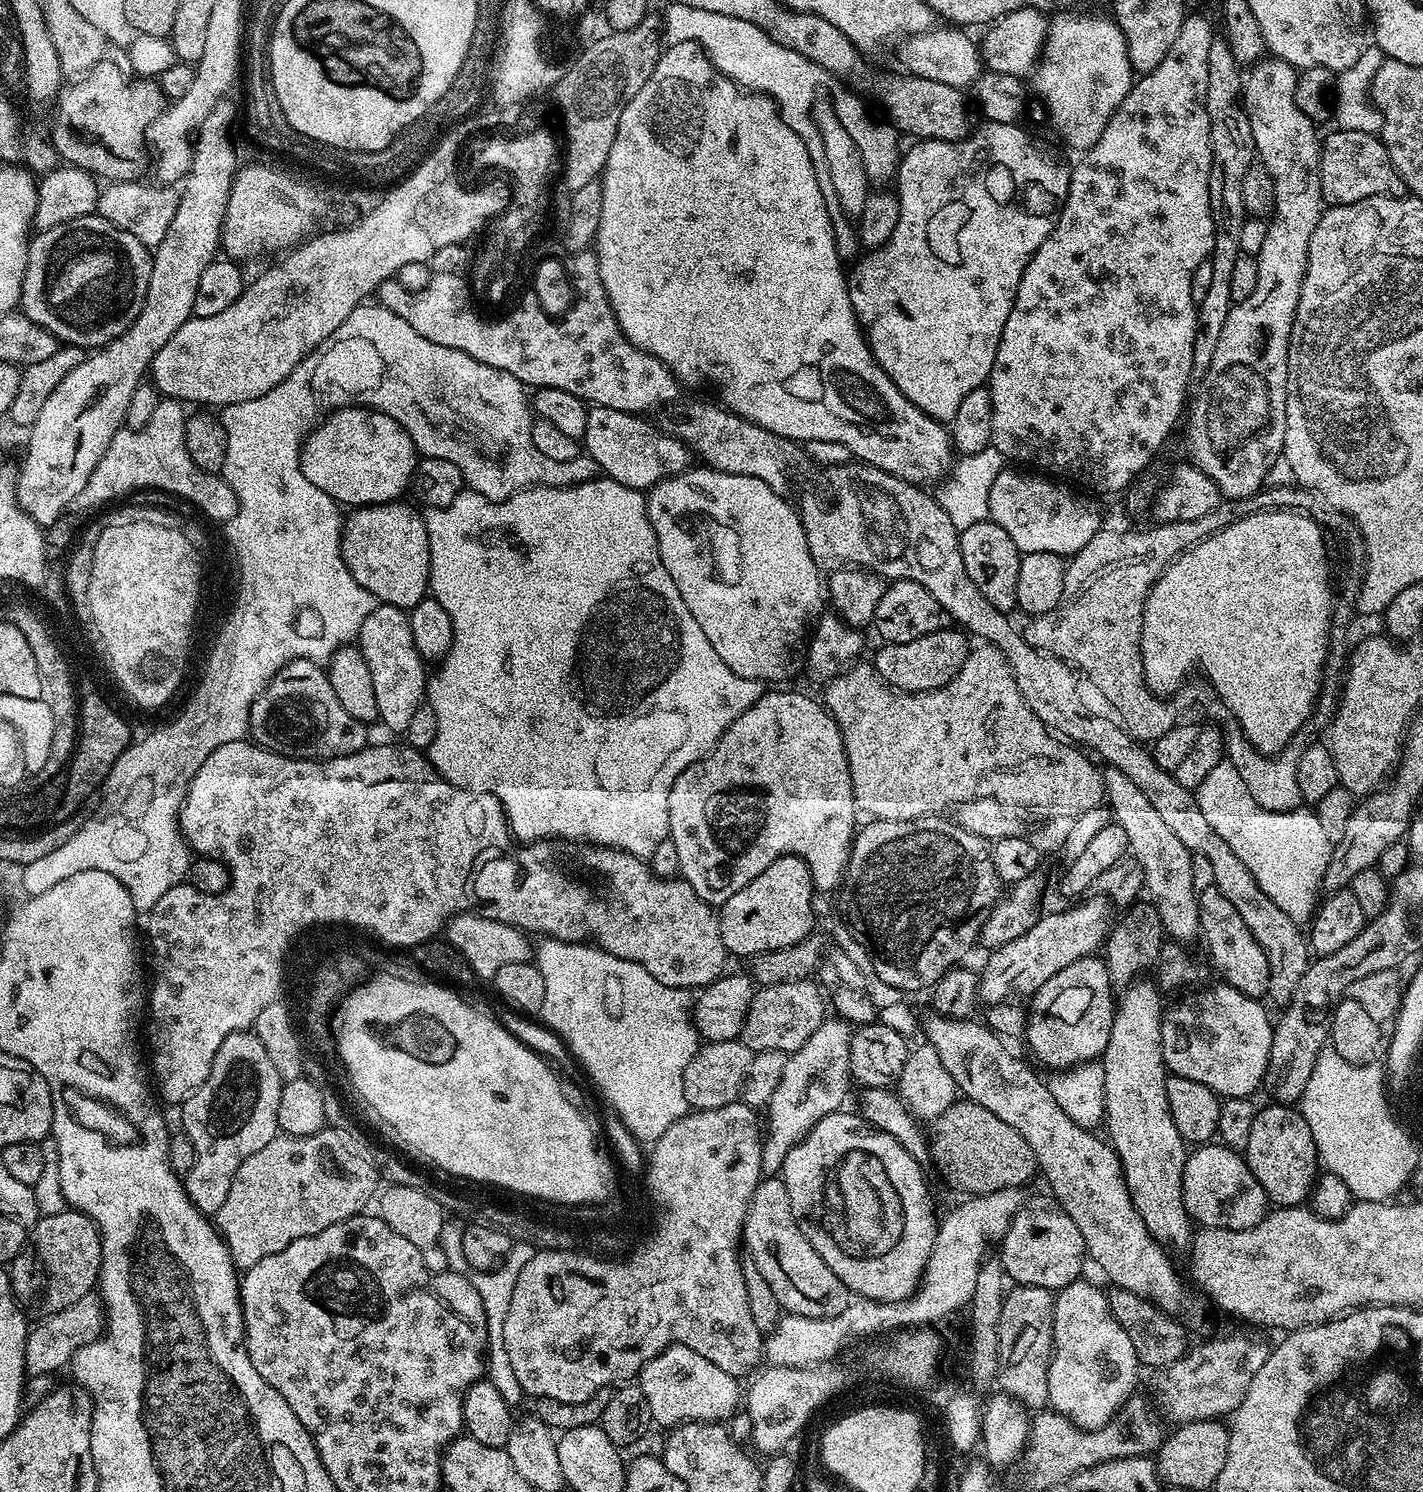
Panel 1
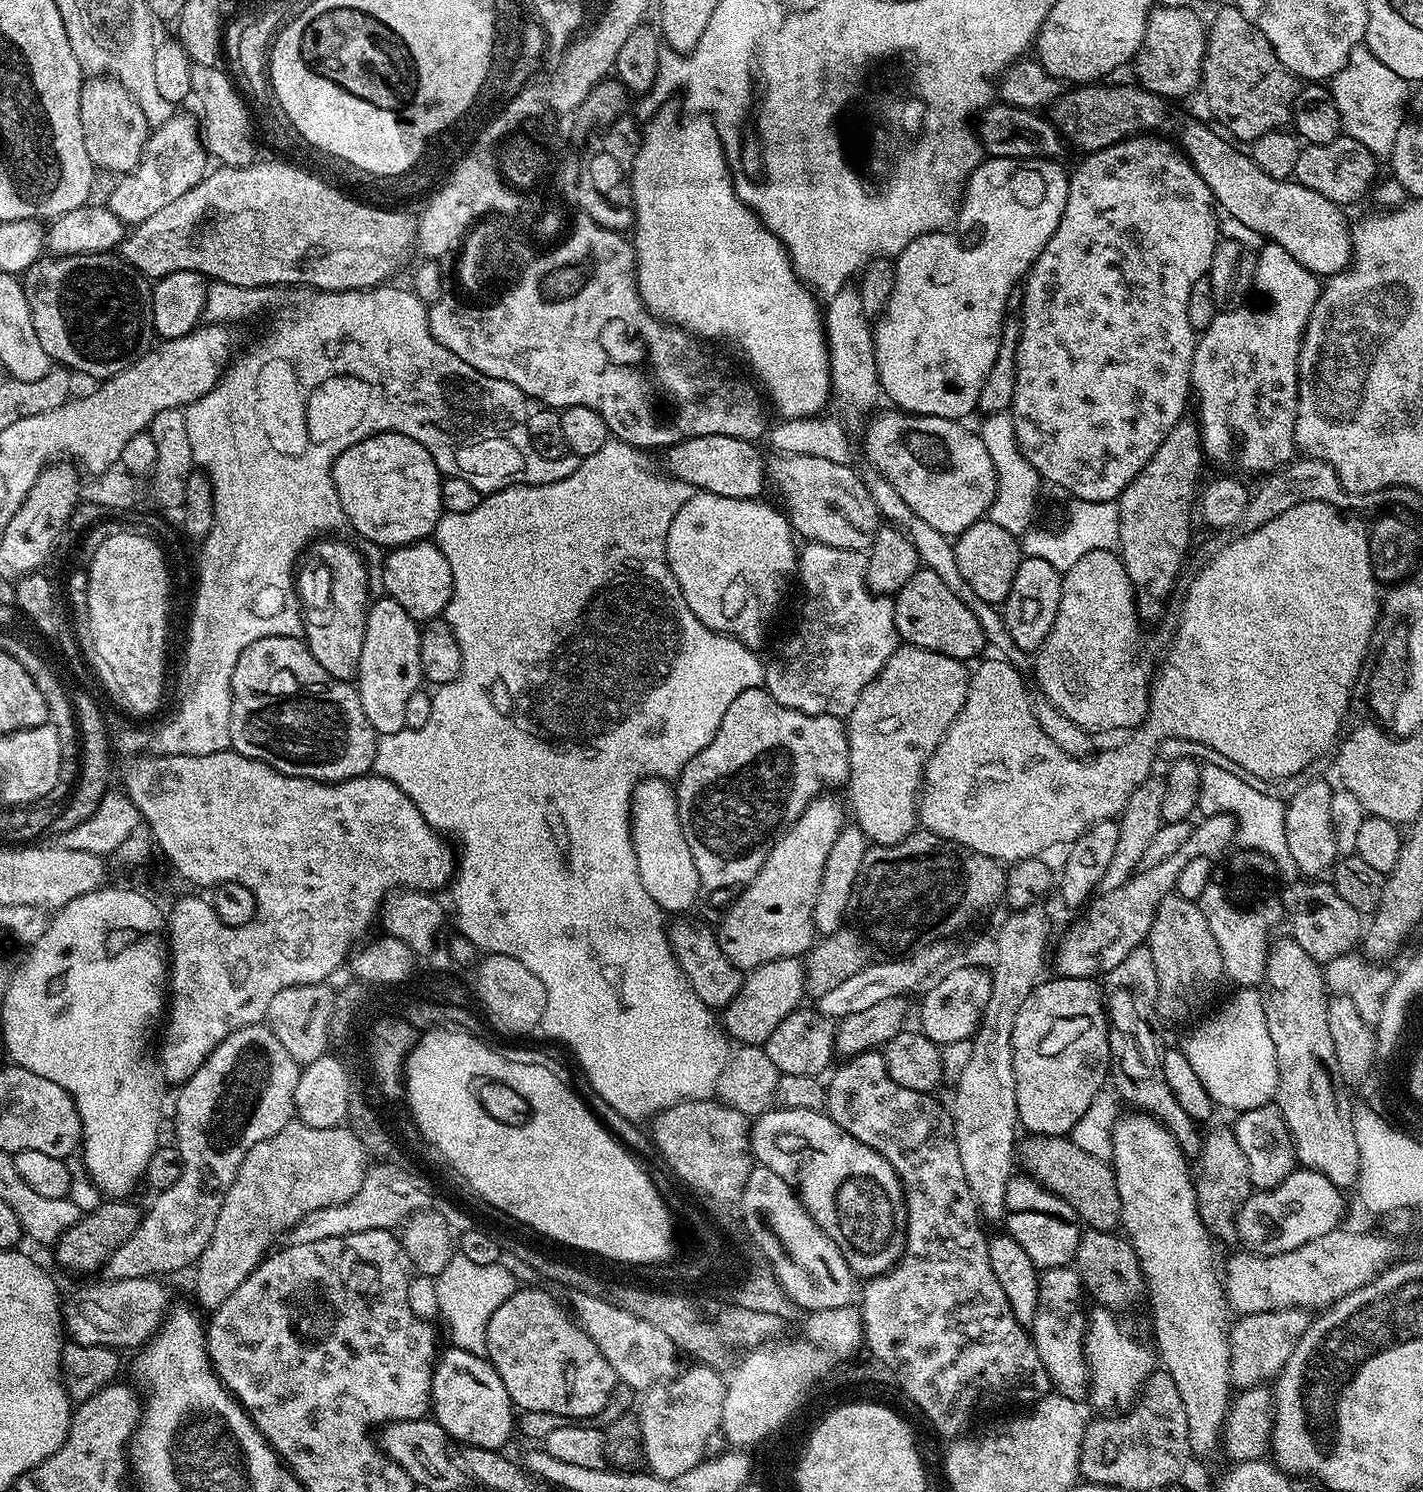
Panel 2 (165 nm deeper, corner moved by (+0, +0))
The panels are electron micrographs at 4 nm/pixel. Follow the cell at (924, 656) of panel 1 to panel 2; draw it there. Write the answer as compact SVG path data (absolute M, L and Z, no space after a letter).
M904 644L897 647L894 654L890 654L886 666L882 666L882 670L865 686L862 694L858 694L858 702L854 702L854 710L846 718L848 749L850 750L850 770L848 771L846 791L848 791L848 800L852 803L852 812L856 815L856 820L854 820L855 827L860 828L862 834L872 844L897 844L905 840L910 833L917 831L918 797L924 783L924 768L928 765L928 760L940 744L941 738L946 734L946 730L962 710L962 706L966 702L969 679L970 668L965 661L955 660L946 654L938 654L934 650L926 650L913 644Z

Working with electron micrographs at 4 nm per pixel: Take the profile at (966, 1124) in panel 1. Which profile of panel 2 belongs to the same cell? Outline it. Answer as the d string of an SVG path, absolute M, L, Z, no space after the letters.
M1025 1135L1018 1144L1018 1164L1031 1179L1038 1181L1046 1190L1050 1190L1058 1198L1062 1198L1076 1212L1081 1221L1089 1229L1098 1232L1116 1232L1121 1227L1120 1211L1122 1202L1118 1198L1116 1175L1112 1172L1109 1161L1094 1158L1094 1154L1086 1154L1082 1146L1078 1146L1068 1136L1034 1136Z

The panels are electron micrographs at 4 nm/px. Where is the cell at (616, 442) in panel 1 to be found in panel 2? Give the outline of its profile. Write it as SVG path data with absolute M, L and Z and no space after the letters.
M703 435L699 438L686 439L682 443L673 444L665 451L665 467L677 480L682 480L693 489L718 494L720 497L755 499L766 486L766 462L758 452L755 443L749 440L730 438L729 435Z

